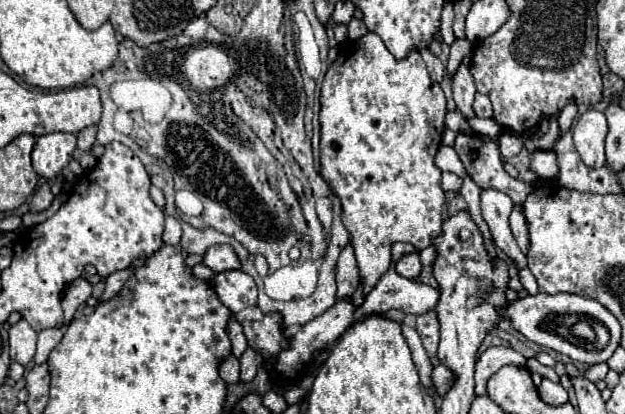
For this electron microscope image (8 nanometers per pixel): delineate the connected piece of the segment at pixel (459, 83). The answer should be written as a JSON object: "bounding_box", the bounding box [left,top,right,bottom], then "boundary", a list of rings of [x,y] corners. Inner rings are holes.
{"bounding_box":[452,65,476,119],"boundary":[[[460,65],[454,79],[452,79],[452,91],[454,91],[454,101],[456,101],[456,107],[460,109],[460,113],[466,117],[466,119],[474,119],[476,113],[474,113],[474,95],[476,95],[476,87],[474,87],[474,81],[472,81],[472,75],[468,71],[468,67]]]}

